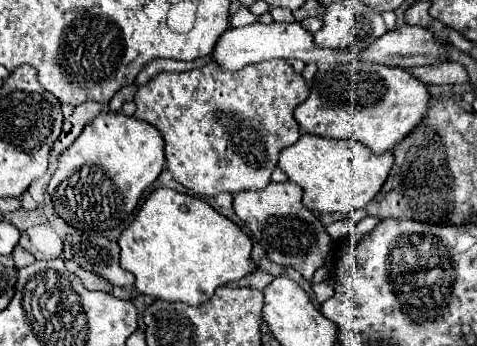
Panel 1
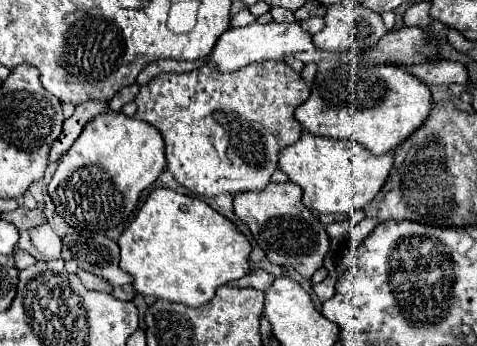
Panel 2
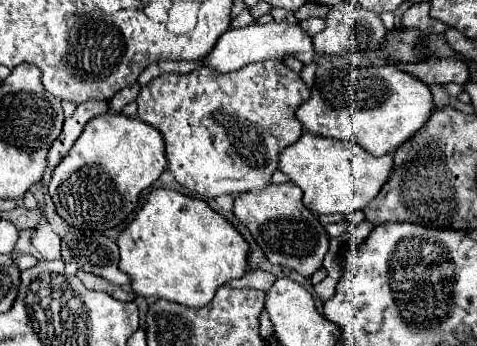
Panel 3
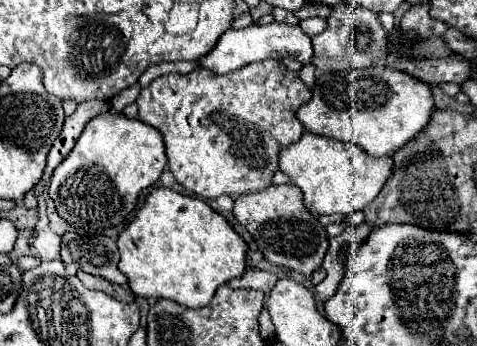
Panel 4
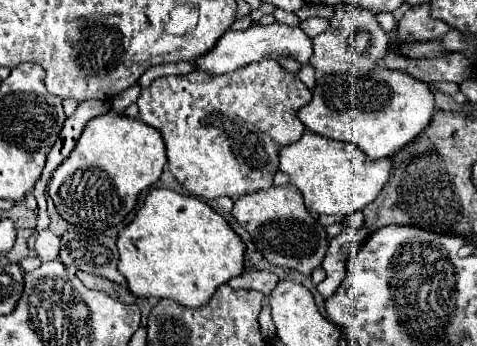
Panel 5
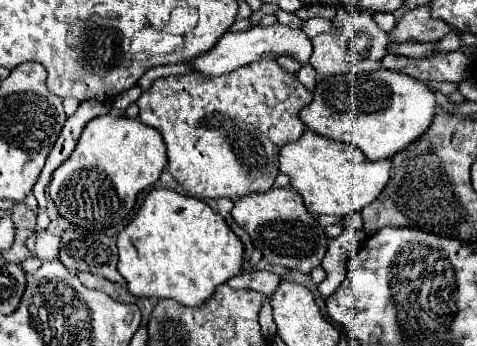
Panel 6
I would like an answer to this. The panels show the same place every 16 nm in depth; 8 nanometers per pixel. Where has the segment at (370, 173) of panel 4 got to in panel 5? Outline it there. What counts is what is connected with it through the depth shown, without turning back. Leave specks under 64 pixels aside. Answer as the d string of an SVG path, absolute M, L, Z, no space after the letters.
M306 130L298 142L286 144L280 150L280 172L288 174L290 184L300 190L310 214L348 216L350 212L362 210L366 204L376 200L390 178L390 168L390 158L368 160L356 144L322 138L310 130Z

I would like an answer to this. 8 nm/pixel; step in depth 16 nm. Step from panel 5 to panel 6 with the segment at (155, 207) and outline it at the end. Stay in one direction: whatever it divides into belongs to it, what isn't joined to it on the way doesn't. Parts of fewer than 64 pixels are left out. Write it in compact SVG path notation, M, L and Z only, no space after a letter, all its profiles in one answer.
M154 188L144 198L134 220L118 234L118 272L128 284L128 292L136 298L172 298L184 306L200 306L212 296L214 288L240 274L244 246L228 228L220 214L214 214L208 204L198 198L184 196L172 190Z

